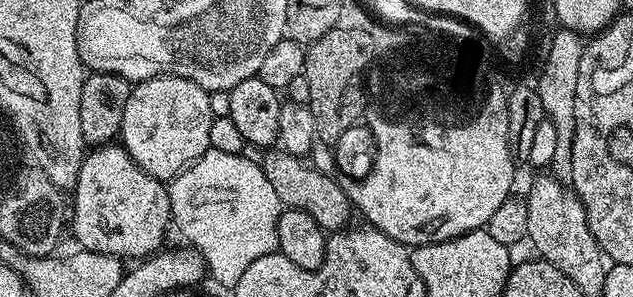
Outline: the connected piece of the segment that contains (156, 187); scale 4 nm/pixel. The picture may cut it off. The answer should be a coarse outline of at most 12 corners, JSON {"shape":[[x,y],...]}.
{"shape":[[119,144],[84,153],[69,206],[82,249],[142,260],[168,187]]}

